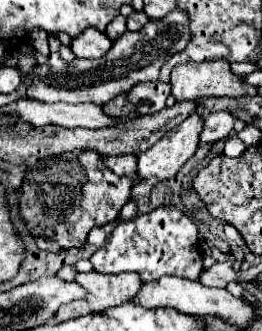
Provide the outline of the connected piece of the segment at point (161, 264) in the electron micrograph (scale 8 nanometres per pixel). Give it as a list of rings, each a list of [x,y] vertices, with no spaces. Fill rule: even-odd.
[[[160,205],[152,213],[136,215],[128,221],[120,221],[108,243],[90,257],[94,271],[98,273],[122,273],[134,271],[142,277],[142,283],[158,281],[164,275],[176,275],[190,281],[198,281],[204,271],[202,255],[198,247],[198,227],[176,207]]]

